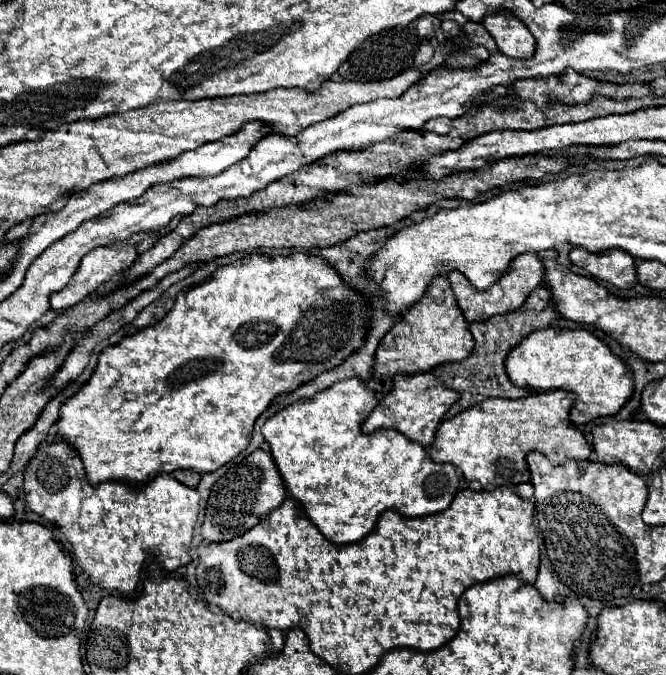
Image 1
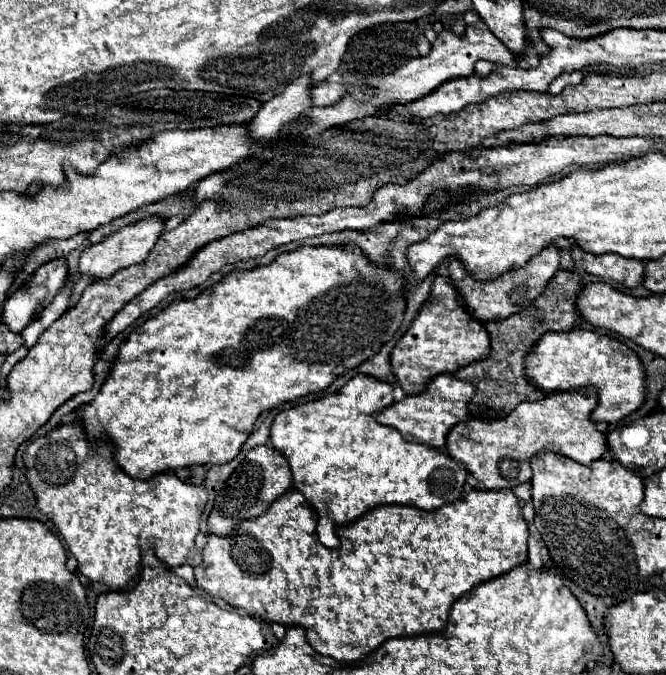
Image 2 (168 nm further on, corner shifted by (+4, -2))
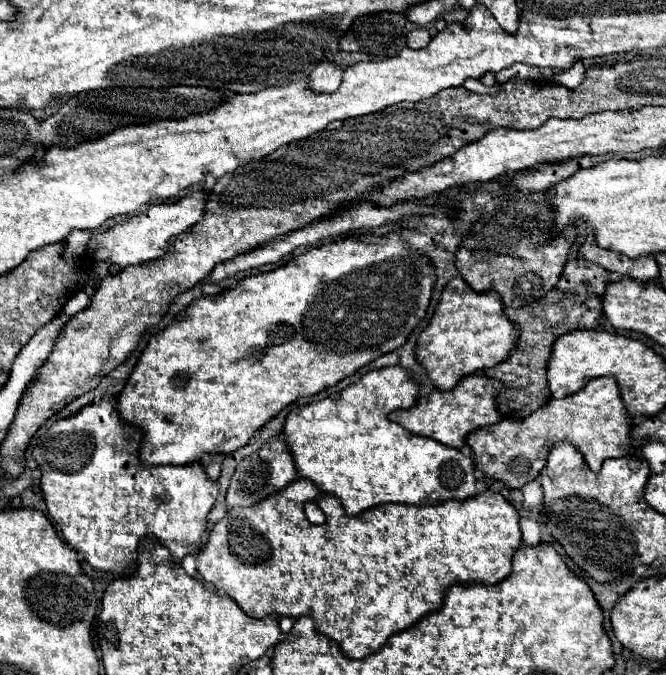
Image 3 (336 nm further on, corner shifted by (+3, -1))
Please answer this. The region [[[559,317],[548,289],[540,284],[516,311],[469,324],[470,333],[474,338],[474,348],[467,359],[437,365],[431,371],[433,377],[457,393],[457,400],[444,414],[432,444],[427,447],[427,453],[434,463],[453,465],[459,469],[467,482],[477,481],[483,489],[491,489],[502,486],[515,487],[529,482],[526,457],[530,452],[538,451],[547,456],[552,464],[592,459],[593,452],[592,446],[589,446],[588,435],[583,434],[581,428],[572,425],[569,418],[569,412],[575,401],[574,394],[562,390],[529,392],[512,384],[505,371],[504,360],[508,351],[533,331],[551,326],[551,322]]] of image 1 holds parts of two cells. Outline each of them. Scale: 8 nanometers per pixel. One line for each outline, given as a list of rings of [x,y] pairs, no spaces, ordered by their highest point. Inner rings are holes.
[[[540,284],[528,295],[522,307],[519,307],[516,311],[495,315],[487,321],[469,324],[470,333],[474,338],[474,348],[467,359],[437,365],[431,371],[433,377],[438,378],[449,390],[456,391],[457,393],[457,400],[449,407],[447,413],[444,414],[443,420],[452,419],[455,415],[492,397],[506,399],[527,397],[529,391],[516,387],[508,378],[504,366],[506,354],[524,337],[527,337],[537,329],[545,329],[551,326],[551,322],[559,317],[559,313],[556,312],[551,301],[548,289]]]
[[[562,390],[529,392],[527,397],[506,399],[492,397],[479,405],[455,415],[452,419],[443,420],[437,428],[433,442],[427,447],[427,453],[434,463],[445,463],[459,469],[467,481],[477,481],[483,489],[495,487],[515,487],[529,482],[530,474],[526,457],[528,453],[538,451],[547,456],[552,464],[565,464],[569,461],[592,459],[592,446],[589,446],[587,434],[581,428],[572,425],[569,412],[574,404],[573,393]]]

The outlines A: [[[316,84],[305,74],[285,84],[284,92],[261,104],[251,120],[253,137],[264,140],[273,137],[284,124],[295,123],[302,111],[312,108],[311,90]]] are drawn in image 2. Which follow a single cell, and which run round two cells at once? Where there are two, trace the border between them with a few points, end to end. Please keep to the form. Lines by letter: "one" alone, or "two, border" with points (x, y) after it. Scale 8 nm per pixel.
A: one

